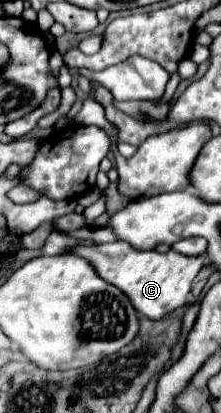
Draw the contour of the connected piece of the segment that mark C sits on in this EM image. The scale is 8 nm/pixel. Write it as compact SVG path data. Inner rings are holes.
M125 242L99 244L99 246L77 244L75 248L69 248L69 254L85 258L105 282L123 290L123 294L131 300L133 308L149 320L159 320L167 312L173 312L175 308L185 306L187 296L191 292L191 284L193 284L197 272L205 264L203 256L183 256L173 250L169 250L169 252L155 252L155 250L139 252L139 250L133 250Z

